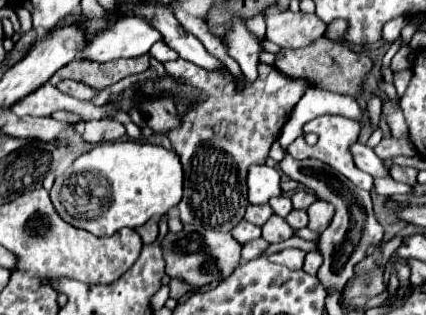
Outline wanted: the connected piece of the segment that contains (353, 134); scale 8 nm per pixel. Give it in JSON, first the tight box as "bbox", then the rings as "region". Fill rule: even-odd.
{"bbox":[287,114,373,190],"region":[[[327,114],[327,116],[319,116],[319,118],[313,118],[309,120],[305,126],[303,126],[303,134],[301,138],[297,138],[287,150],[291,152],[291,156],[303,160],[303,158],[317,158],[325,164],[329,164],[333,170],[337,170],[339,174],[343,174],[345,178],[349,178],[355,186],[363,188],[363,190],[371,190],[373,188],[373,176],[371,174],[365,174],[363,170],[359,170],[353,162],[353,154],[351,154],[351,146],[357,144],[359,140],[359,132],[361,132],[361,126],[353,120],[347,120],[343,116],[333,116],[333,114]],[[309,132],[315,132],[319,136],[319,142],[315,146],[307,146],[305,142],[305,134]]]}

